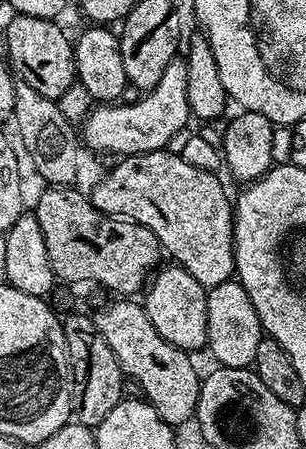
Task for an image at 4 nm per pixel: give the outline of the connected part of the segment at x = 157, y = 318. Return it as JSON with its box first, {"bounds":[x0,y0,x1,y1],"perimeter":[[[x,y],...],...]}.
{"bounds":[143,264,208,352],"perimeter":[[[175,264],[166,266],[155,271],[143,295],[144,311],[150,316],[150,324],[158,328],[158,336],[162,336],[170,344],[185,352],[203,351],[208,345],[206,328],[208,290],[202,284],[198,284],[198,280],[194,280],[194,276],[190,276],[190,272],[186,272],[180,266]]]}

